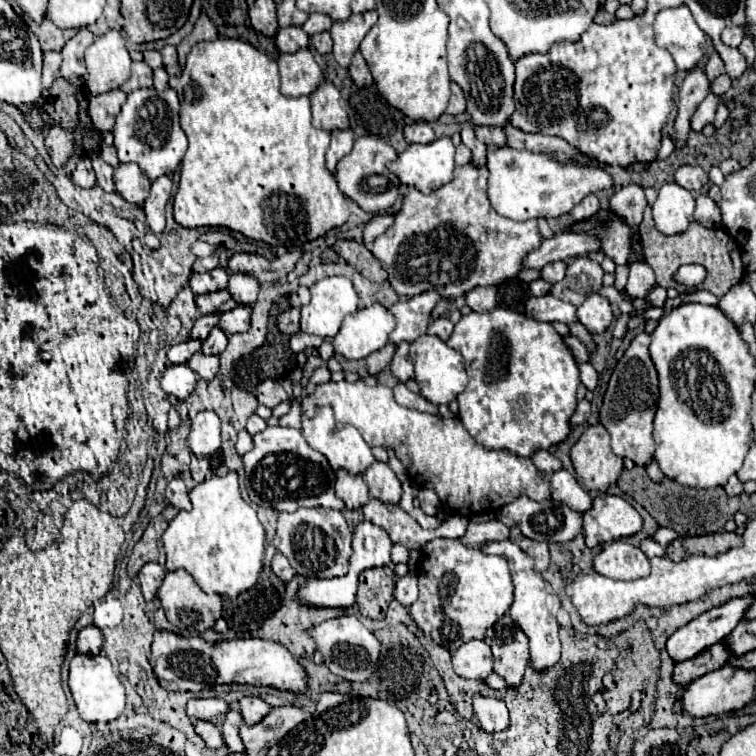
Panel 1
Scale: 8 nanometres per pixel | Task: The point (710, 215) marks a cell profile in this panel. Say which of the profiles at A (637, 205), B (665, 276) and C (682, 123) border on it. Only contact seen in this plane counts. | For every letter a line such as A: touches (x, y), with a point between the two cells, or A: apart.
A: apart
B: touches (705, 226)
C: apart

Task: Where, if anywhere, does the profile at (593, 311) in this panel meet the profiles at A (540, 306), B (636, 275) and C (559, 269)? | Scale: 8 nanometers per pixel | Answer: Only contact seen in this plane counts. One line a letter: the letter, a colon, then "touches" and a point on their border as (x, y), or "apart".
A: touches (576, 315)
B: apart
C: apart

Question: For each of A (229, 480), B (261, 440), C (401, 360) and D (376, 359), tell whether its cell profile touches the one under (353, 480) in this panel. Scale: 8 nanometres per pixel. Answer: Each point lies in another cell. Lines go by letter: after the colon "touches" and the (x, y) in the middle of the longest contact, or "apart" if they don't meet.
A: apart
B: touches (336, 493)
C: apart
D: apart

